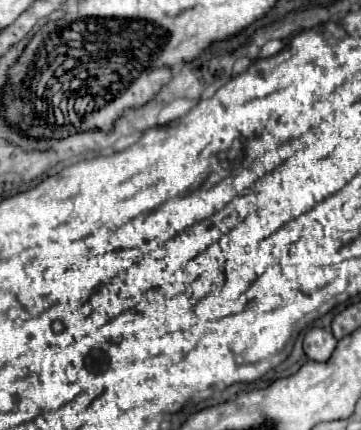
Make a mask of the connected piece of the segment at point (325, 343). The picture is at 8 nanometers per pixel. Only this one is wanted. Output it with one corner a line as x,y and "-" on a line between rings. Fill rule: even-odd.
311,328
305,334
303,340
303,350
307,354
309,360
317,360
317,362
327,362
327,358
333,354
337,346
337,338
331,334
331,330
325,328

